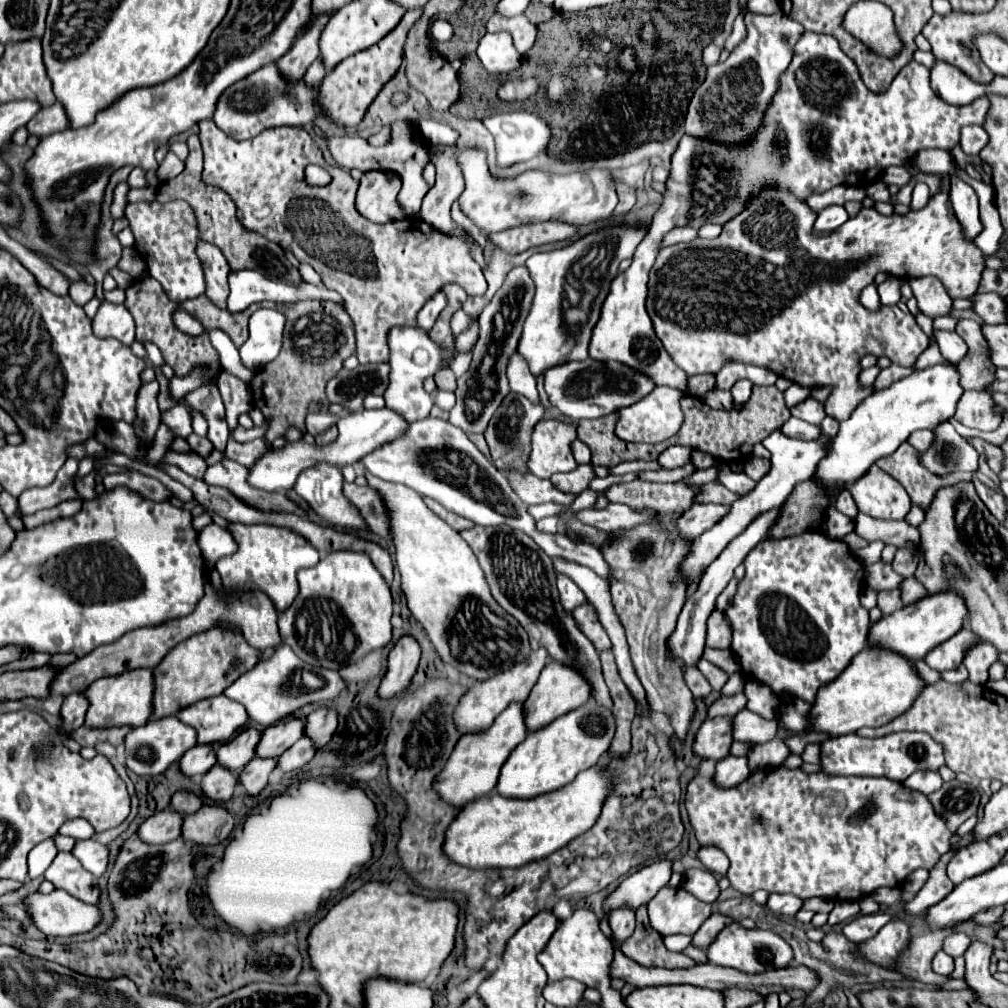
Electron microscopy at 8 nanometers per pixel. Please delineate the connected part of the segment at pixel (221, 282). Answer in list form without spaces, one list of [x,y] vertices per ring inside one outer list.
[[[201,243],[197,249],[199,257],[205,261],[205,281],[207,281],[207,299],[213,301],[219,309],[225,309],[227,305],[227,295],[229,295],[229,285],[227,285],[227,275],[229,275],[229,265],[225,257],[219,253],[217,247],[211,243]]]

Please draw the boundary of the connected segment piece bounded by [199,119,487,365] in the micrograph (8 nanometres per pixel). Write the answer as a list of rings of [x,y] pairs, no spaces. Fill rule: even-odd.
[[[211,119],[199,121],[199,139],[205,153],[203,181],[219,185],[227,191],[239,209],[241,223],[267,237],[269,241],[289,249],[299,261],[309,263],[323,279],[327,289],[335,289],[345,299],[345,309],[355,323],[357,335],[357,359],[361,365],[389,361],[389,347],[385,345],[385,333],[395,325],[417,325],[417,311],[441,289],[445,283],[459,283],[467,295],[483,295],[487,281],[481,267],[471,259],[467,245],[461,239],[453,239],[421,219],[401,219],[395,225],[381,225],[365,219],[355,209],[355,193],[359,181],[349,171],[333,167],[323,159],[323,153],[315,145],[313,137],[303,127],[273,127],[265,129],[253,139],[233,141]],[[317,163],[333,177],[327,187],[309,187],[305,183],[305,167]]]

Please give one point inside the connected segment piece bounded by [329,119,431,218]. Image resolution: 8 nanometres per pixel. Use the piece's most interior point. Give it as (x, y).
(406, 154)

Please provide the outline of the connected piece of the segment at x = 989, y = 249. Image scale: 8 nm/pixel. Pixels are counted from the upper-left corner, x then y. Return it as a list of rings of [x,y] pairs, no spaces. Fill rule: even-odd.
[[[969,179],[969,183],[973,185],[973,189],[975,189],[977,195],[979,195],[979,211],[981,223],[983,223],[981,237],[975,241],[975,245],[977,245],[987,257],[995,257],[1004,229],[995,205],[993,186],[991,184],[985,185],[985,183],[981,183],[981,181],[973,181],[973,179]]]

